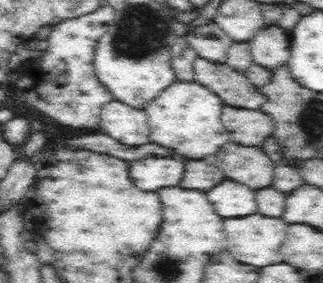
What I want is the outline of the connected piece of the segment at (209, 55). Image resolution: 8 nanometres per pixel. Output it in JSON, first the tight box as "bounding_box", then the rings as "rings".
{"bounding_box":[187,22,234,62],"rings":[[[212,22],[193,27],[187,36],[187,42],[196,51],[197,57],[206,58],[212,62],[224,62],[224,56],[234,40]]]}

